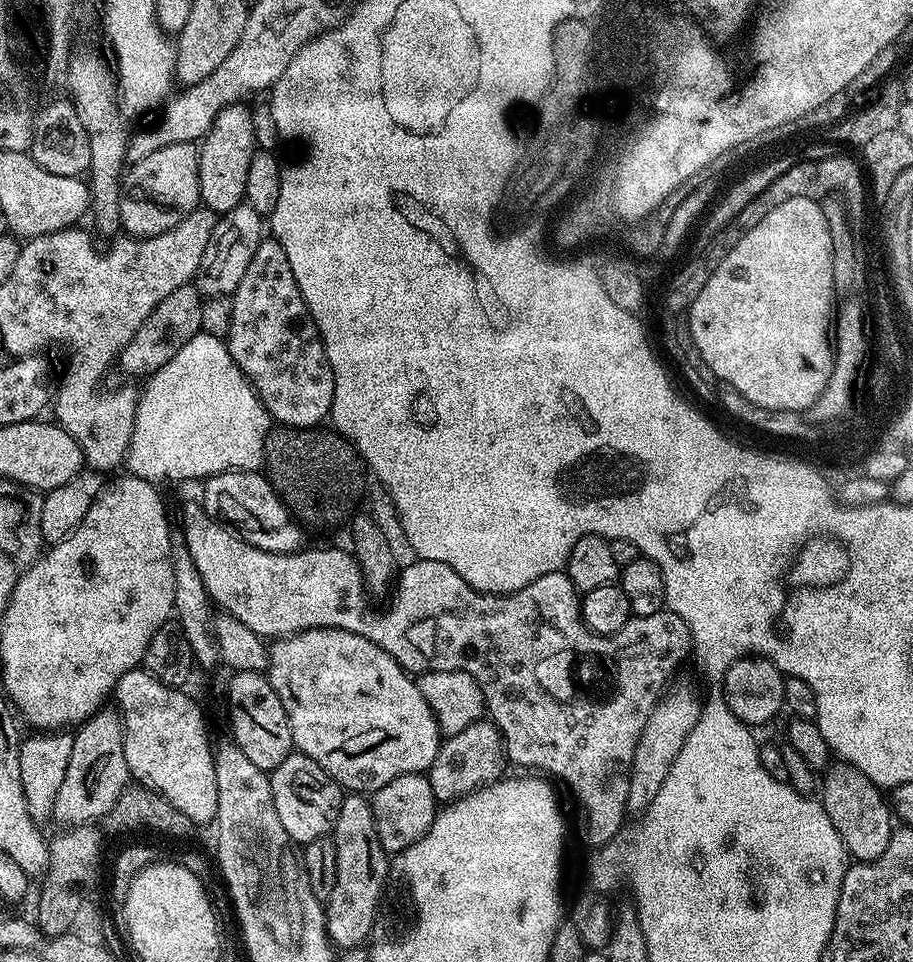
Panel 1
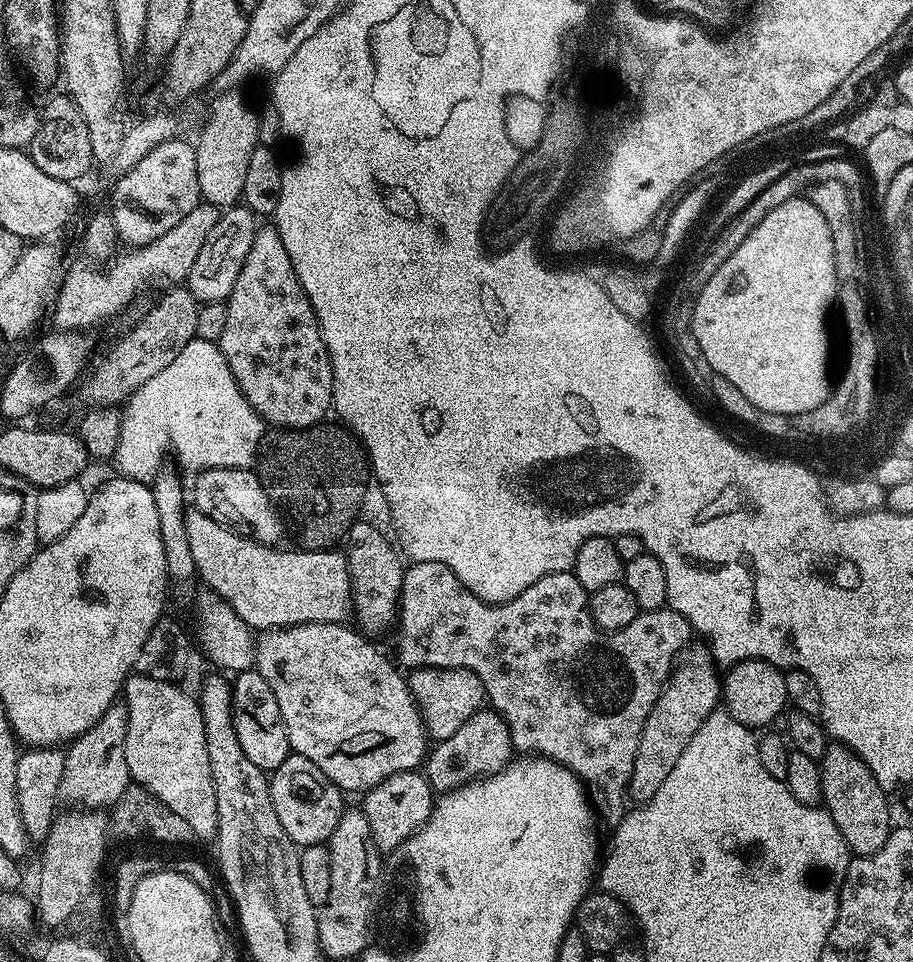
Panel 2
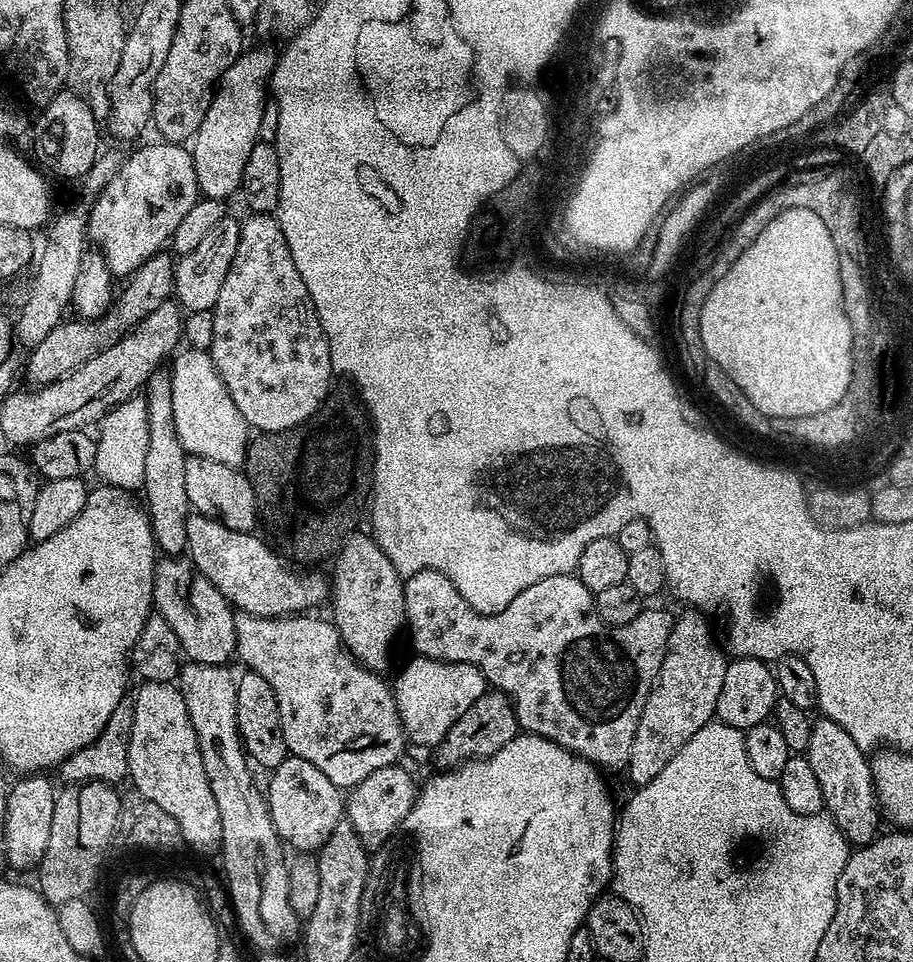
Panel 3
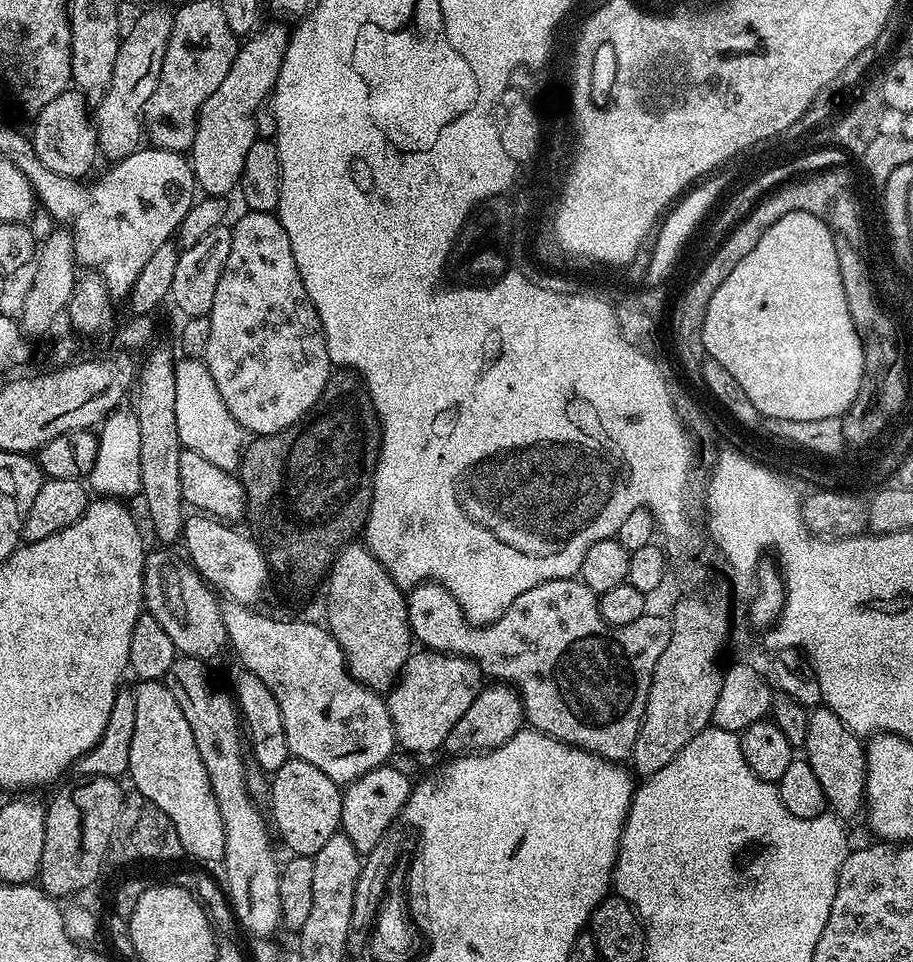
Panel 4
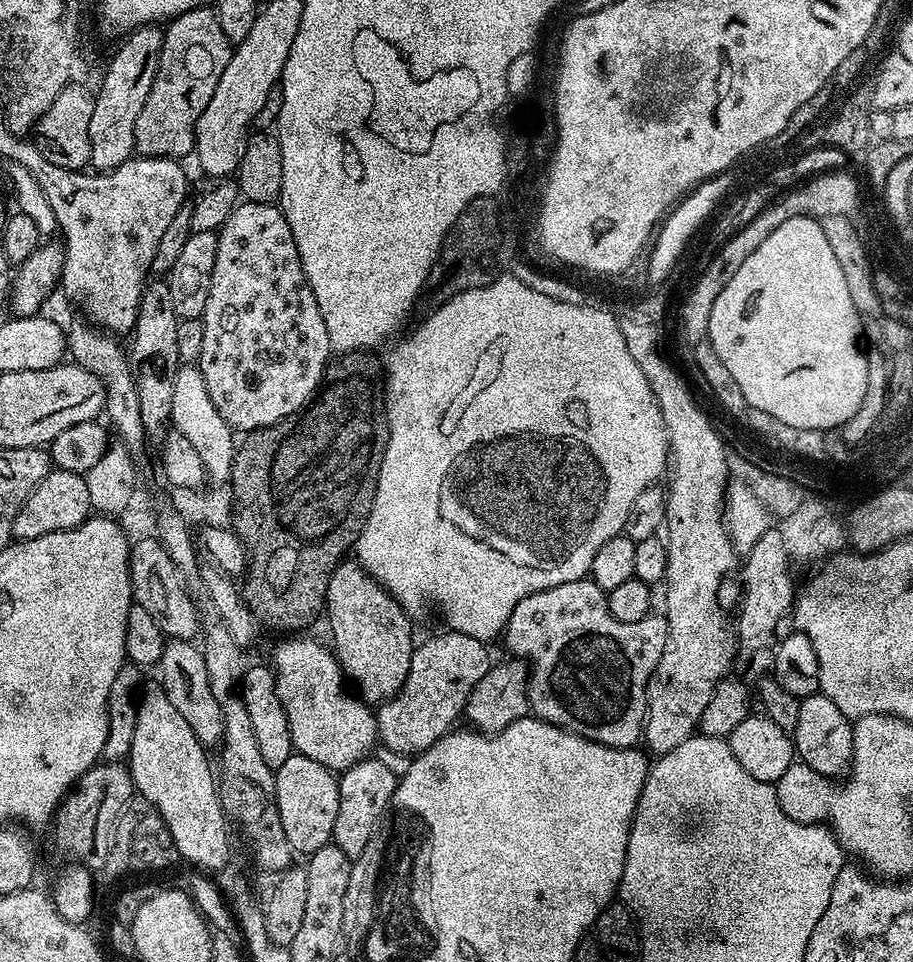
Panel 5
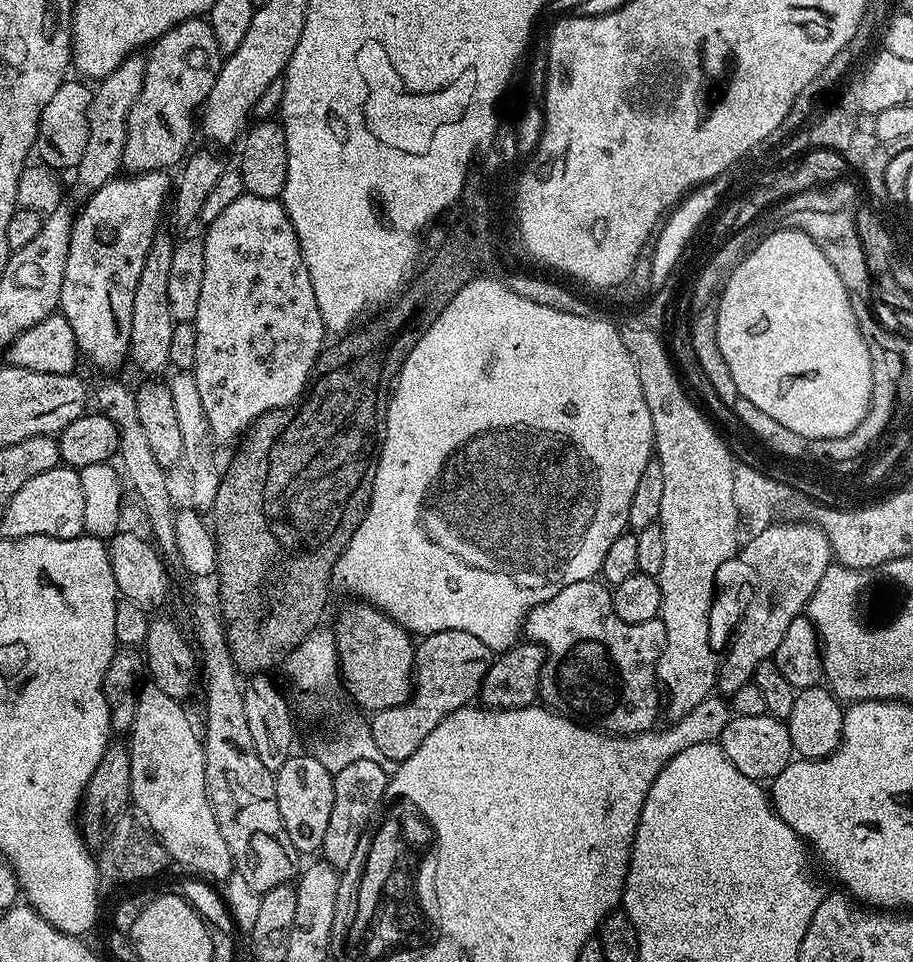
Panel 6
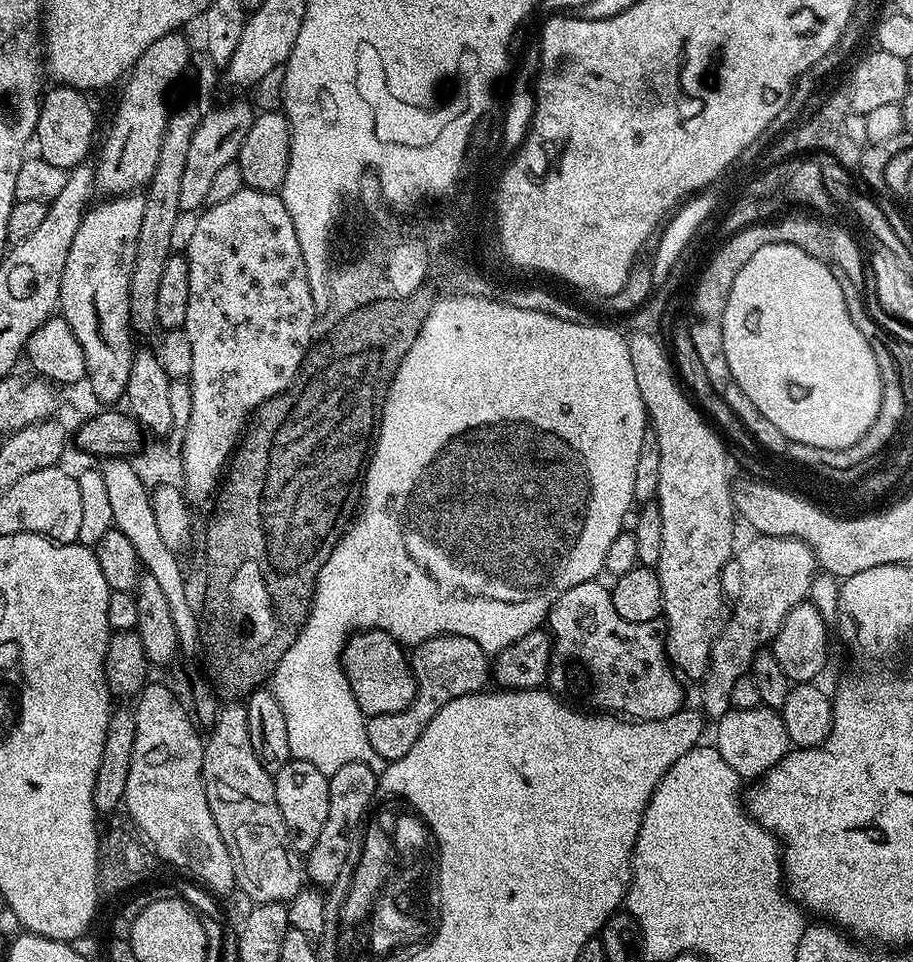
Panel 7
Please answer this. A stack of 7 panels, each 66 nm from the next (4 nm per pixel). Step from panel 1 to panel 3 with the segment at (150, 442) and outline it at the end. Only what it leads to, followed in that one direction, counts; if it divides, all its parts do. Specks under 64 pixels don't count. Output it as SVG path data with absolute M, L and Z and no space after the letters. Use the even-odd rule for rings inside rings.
M188 348L181 351L171 364L174 422L185 453L240 468L248 454L250 429L242 414L238 414L238 406L234 406L234 400L230 398L211 355ZM140 398L124 400L99 421L100 436L96 440L95 475L100 475L109 488L123 488L135 493L144 487L146 446L148 445L148 415Z

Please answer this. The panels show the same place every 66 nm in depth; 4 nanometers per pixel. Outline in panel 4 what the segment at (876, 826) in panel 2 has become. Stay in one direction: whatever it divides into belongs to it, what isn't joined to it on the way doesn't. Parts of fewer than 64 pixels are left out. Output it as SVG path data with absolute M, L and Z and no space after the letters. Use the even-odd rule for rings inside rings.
M817 706L808 714L806 742L802 749L803 759L810 766L814 778L818 778L827 807L840 816L852 816L866 804L864 778L866 775L866 748L861 737L851 732L826 706Z

